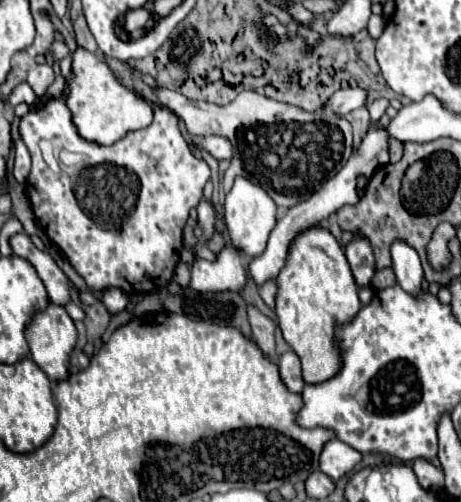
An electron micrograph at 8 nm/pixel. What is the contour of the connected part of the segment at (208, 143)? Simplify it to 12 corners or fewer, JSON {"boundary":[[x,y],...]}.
{"boundary":[[202,137],[202,145],[216,159],[234,155],[226,137]]}

